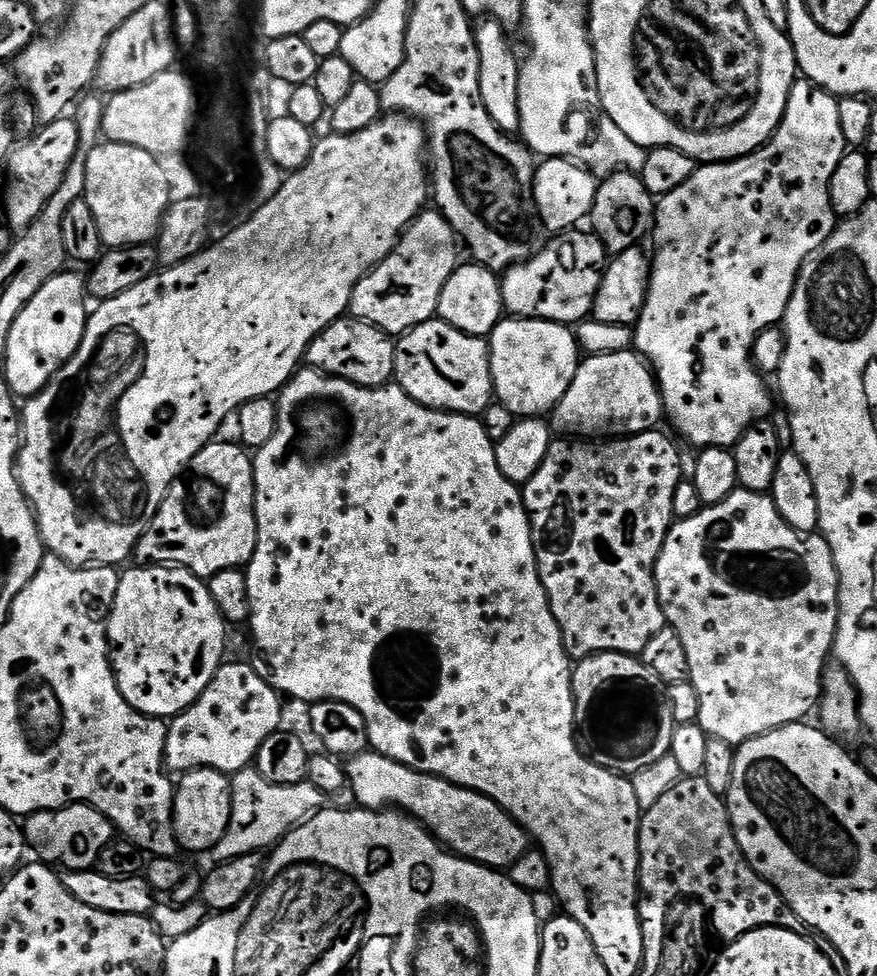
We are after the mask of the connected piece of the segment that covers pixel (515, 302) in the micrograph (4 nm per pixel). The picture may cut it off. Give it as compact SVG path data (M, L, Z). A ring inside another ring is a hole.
M584 230L559 233L545 243L537 256L503 273L500 289L505 313L525 320L549 320L569 326L591 317L594 298L604 277L606 249L591 231L580 231Z

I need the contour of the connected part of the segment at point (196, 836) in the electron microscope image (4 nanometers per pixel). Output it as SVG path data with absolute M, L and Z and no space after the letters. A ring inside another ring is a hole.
M196 768L179 777L172 798L172 825L177 845L188 852L211 853L226 826L230 826L230 806L232 805L232 781L227 775L213 768Z

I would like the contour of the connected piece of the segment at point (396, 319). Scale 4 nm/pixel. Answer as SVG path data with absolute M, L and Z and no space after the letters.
M421 212L405 228L390 255L358 282L352 295L351 315L389 334L409 332L433 319L442 286L446 286L446 278L454 274L461 259L459 247L456 232L441 212Z

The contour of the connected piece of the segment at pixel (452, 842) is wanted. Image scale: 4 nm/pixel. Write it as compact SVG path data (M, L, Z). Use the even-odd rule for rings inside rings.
M371 750L351 757L347 761L346 771L350 781L350 792L352 788L353 794L356 795L355 803L359 807L369 810L399 810L423 824L449 852L462 856L465 860L473 860L475 864L485 864L488 868L507 870L514 862L518 862L518 858L522 858L524 852L529 851L530 837L523 826L509 812L502 810L498 802L483 796L480 792L463 788L454 782L443 780L440 776L431 776L407 768L405 764L386 758L381 752Z

